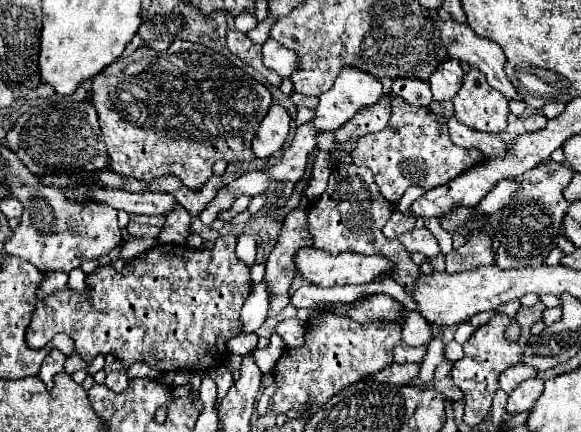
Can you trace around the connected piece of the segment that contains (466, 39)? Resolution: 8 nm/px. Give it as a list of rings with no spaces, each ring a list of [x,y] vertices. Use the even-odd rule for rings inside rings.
[[[429,16],[429,20],[431,20],[433,26],[441,32],[441,38],[443,38],[443,44],[447,46],[449,56],[457,58],[459,62],[467,62],[471,68],[481,70],[481,72],[485,74],[489,86],[493,86],[495,90],[499,90],[505,98],[509,98],[509,100],[519,100],[513,84],[507,80],[507,76],[505,76],[505,72],[503,72],[505,54],[503,54],[503,50],[501,50],[495,42],[477,36],[467,24],[457,24],[457,22],[451,22],[451,20],[435,20],[435,18],[431,18],[431,16]]]

